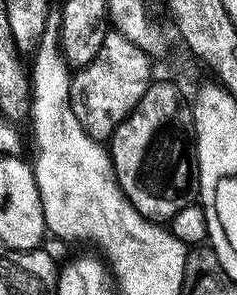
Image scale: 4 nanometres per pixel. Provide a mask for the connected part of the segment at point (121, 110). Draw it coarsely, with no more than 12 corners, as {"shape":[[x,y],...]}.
{"shape":[[110,30],[69,81],[71,110],[108,141],[154,79]]}

